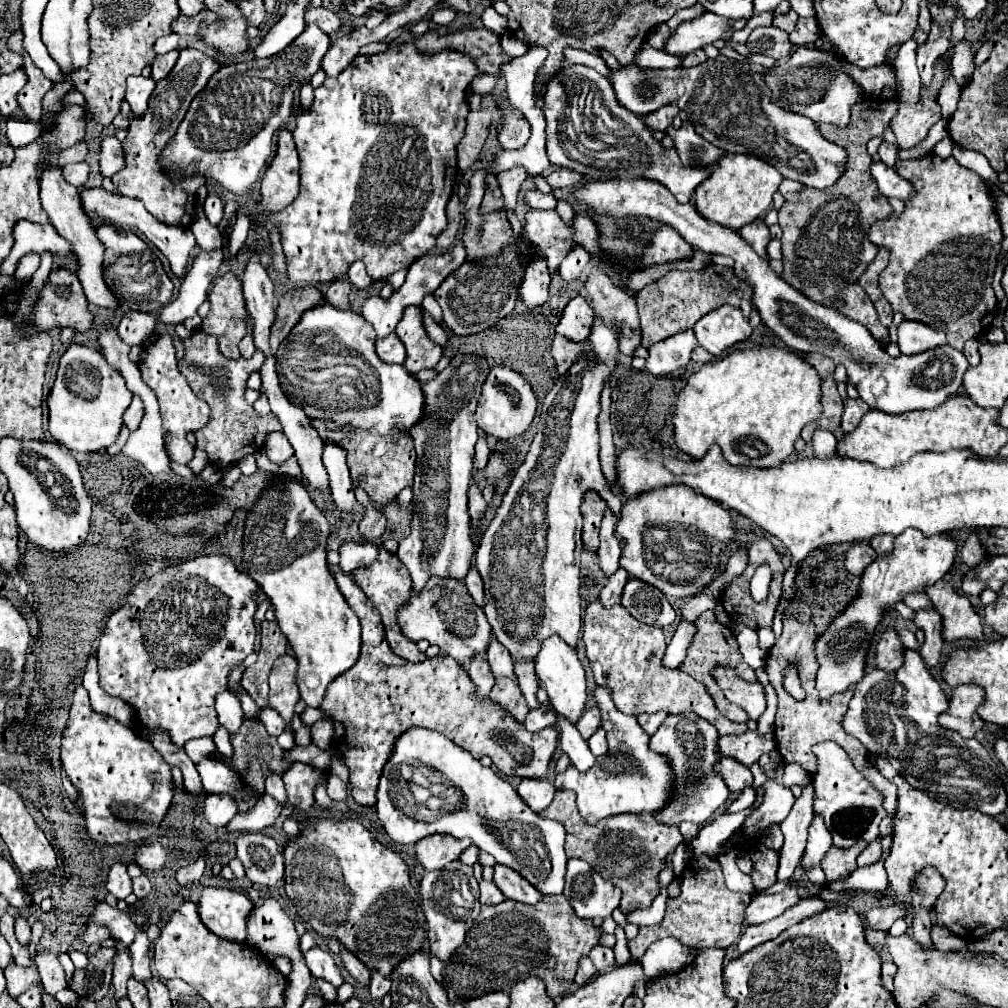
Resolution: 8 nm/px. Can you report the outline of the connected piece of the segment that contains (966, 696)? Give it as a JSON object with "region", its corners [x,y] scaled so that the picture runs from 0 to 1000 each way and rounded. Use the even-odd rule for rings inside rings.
{"region":[[[952,679],[948,681],[944,692],[942,692],[942,704],[938,708],[933,708],[935,720],[948,724],[956,732],[966,732],[970,724],[978,718],[970,710],[970,702],[976,698],[978,687],[974,681],[968,679]]]}

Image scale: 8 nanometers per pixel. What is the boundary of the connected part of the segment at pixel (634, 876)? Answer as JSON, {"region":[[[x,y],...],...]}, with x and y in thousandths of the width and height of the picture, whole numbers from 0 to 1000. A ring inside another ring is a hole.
{"region":[[[552,784],[548,798],[536,806],[538,812],[554,813],[562,819],[562,849],[581,853],[599,873],[607,875],[617,883],[615,903],[619,907],[643,901],[653,889],[653,865],[659,861],[661,851],[677,835],[677,827],[671,819],[655,817],[647,808],[609,808],[599,812],[591,819],[581,817],[569,798],[565,784]]]}

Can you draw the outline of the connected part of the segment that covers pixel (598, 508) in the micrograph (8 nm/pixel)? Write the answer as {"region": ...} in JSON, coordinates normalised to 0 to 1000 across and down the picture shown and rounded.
{"region":[[[583,486],[577,494],[577,512],[579,512],[579,526],[577,526],[577,538],[579,544],[587,550],[593,548],[593,528],[597,514],[603,506],[603,500],[595,494],[591,486]]]}

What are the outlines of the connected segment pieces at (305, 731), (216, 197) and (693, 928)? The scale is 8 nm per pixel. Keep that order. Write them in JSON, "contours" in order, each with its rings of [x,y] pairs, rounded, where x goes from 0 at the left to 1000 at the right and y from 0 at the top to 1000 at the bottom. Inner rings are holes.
{"contours":[[[[294,710],[294,712],[290,714],[290,722],[292,722],[292,726],[294,726],[294,738],[296,738],[296,740],[306,740],[306,738],[310,736],[308,720],[304,720],[298,710]]],[[[208,190],[204,200],[202,200],[202,210],[204,210],[204,216],[210,224],[216,224],[216,220],[220,218],[220,210],[222,210],[222,200],[218,196],[218,192],[214,190]]],[[[696,847],[692,851],[687,851],[681,859],[681,863],[677,865],[677,877],[675,877],[675,889],[673,891],[663,891],[661,895],[661,907],[659,913],[651,919],[637,919],[633,929],[629,933],[623,935],[623,940],[627,944],[629,952],[635,952],[641,944],[641,940],[659,931],[659,929],[667,929],[671,931],[677,938],[690,942],[690,940],[722,940],[726,937],[732,935],[734,925],[736,925],[736,903],[744,897],[746,887],[730,887],[724,885],[718,879],[718,871],[716,871],[716,861],[714,855],[704,849],[704,847]],[[641,923],[645,923],[645,929],[641,929]]]]}

